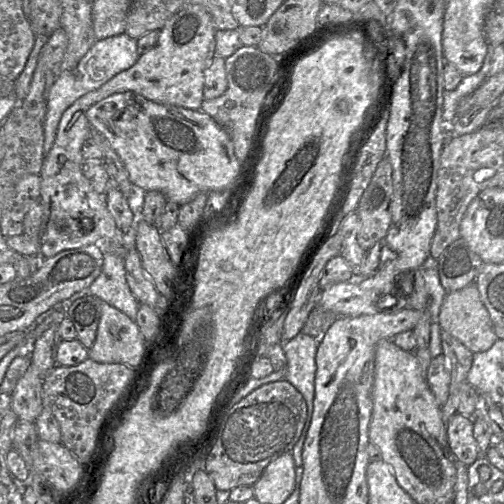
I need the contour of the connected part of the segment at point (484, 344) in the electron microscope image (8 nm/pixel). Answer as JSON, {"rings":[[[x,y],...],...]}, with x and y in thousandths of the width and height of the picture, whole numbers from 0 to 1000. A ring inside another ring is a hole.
{"rings":[[[944,562],[885,581],[871,621],[871,643],[877,655],[911,675],[937,700],[966,696],[988,673],[970,619],[952,591]]]}

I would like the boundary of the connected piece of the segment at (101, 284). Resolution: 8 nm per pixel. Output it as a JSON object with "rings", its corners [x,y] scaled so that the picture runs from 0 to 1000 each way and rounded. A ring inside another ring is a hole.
{"rings":[[[206,504],[200,540],[179,565],[177,575],[181,585],[268,635],[278,603],[252,563],[242,508]]]}

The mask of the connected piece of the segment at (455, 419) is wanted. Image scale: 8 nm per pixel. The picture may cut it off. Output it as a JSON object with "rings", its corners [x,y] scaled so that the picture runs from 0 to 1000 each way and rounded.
{"rings":[[[903,819],[885,839],[889,881],[901,909],[923,925],[935,923],[952,905],[938,863],[938,829]]]}

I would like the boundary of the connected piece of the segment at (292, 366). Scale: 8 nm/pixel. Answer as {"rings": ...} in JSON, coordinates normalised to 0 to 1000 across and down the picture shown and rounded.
{"rings":[[[593,659],[562,683],[562,696],[569,710],[565,754],[599,782],[609,804],[609,825],[597,865],[579,891],[585,929],[601,927],[599,893],[619,833],[629,688],[627,671],[601,659]]]}

